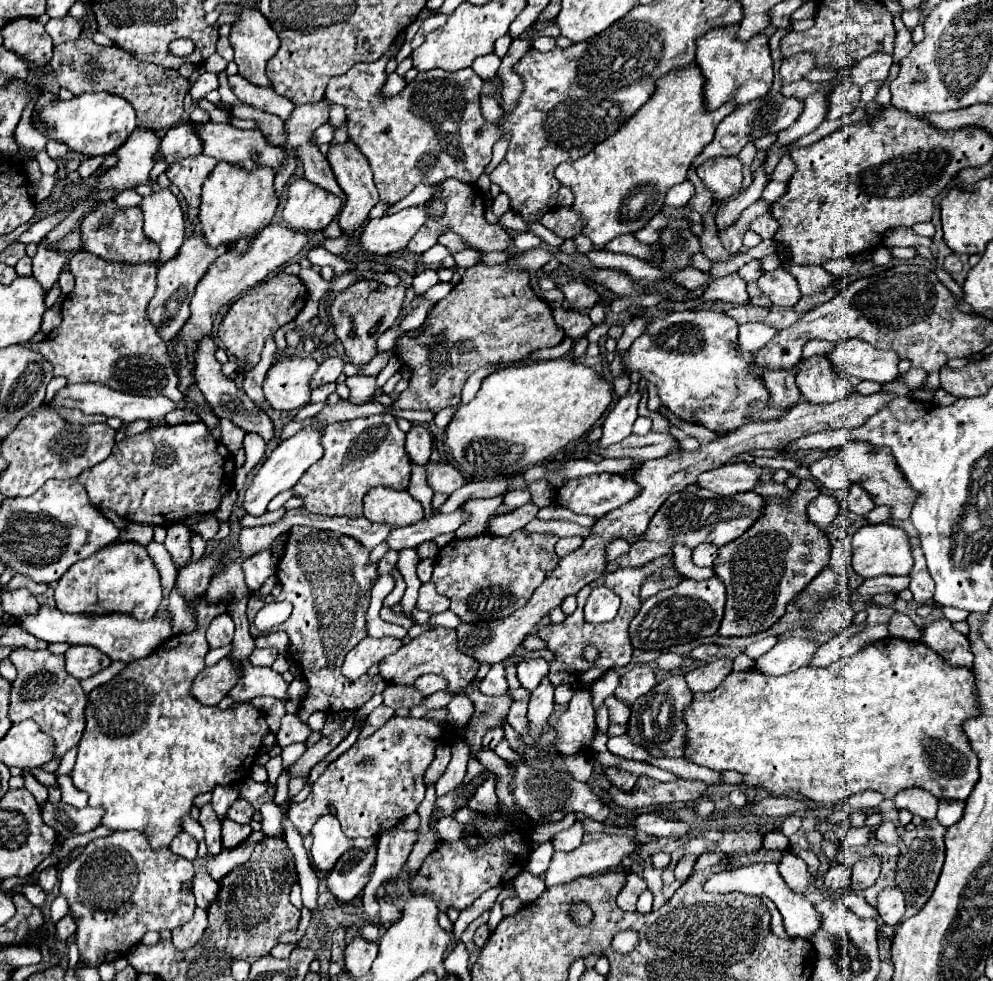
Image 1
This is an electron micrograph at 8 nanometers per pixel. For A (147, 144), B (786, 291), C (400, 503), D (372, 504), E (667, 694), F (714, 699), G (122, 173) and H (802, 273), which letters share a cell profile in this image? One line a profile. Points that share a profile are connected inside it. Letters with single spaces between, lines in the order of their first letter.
A G
B
C D
E
F
H

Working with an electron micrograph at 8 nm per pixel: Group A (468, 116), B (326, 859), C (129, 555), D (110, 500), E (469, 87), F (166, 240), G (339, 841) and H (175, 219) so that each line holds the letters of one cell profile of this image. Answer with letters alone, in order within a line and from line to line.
A E
B G
C
D
F H

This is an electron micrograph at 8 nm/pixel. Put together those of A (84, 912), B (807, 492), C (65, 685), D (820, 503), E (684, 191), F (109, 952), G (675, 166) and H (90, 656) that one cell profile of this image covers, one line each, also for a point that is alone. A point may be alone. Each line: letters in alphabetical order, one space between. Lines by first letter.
A F
B
C
D
E
G
H

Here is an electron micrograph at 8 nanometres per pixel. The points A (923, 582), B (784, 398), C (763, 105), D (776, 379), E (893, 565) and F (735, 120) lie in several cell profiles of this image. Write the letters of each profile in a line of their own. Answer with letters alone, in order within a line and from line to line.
A
B D
C F
E

